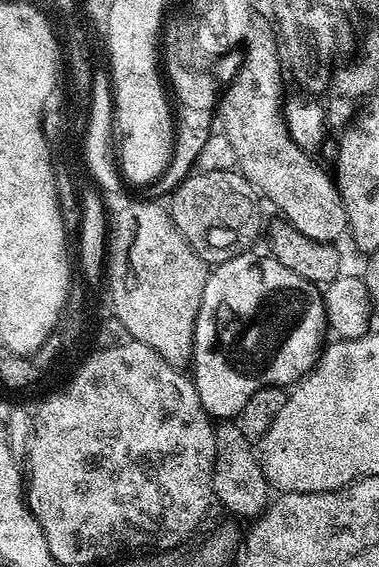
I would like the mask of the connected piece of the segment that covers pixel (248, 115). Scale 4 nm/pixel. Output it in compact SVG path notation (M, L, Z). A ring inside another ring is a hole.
M255 24L249 30L248 40L245 42L246 62L238 69L234 82L225 86L217 106L217 116L222 116L221 128L227 139L231 141L232 148L236 150L237 168L242 176L247 177L254 184L254 188L267 202L271 201L279 209L281 216L300 235L308 235L308 239L316 239L325 245L334 245L348 233L346 208L342 202L342 196L337 184L329 172L326 173L314 162L315 158L294 142L286 130L286 118L284 116L284 92L282 93L282 65L284 69L284 57L280 52L280 41L275 30L269 24Z

